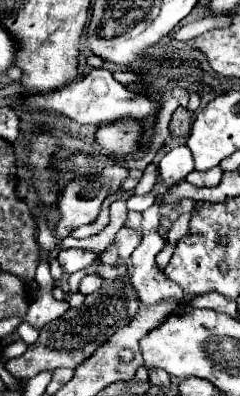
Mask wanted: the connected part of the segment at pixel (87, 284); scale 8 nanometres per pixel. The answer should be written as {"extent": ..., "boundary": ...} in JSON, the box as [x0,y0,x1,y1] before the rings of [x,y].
{"extent":[80,275,102,295],"boundary":[[[86,275],[82,281],[80,281],[80,293],[82,295],[90,295],[90,293],[96,293],[98,289],[102,287],[102,281],[94,275]]]}

